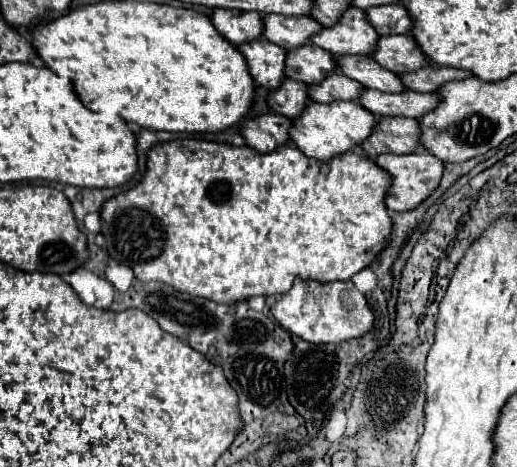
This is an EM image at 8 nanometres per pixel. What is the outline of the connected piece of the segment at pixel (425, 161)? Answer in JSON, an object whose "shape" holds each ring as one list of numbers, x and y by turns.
{"shape":[[429,151,411,153,411,155,391,155,389,153,389,155,377,157,375,161,383,169,387,169,393,177,393,185,385,199,385,205,389,211,411,211,411,209,419,207,439,187,443,171,445,171,445,163,441,159,437,159,435,155,431,155]]}

